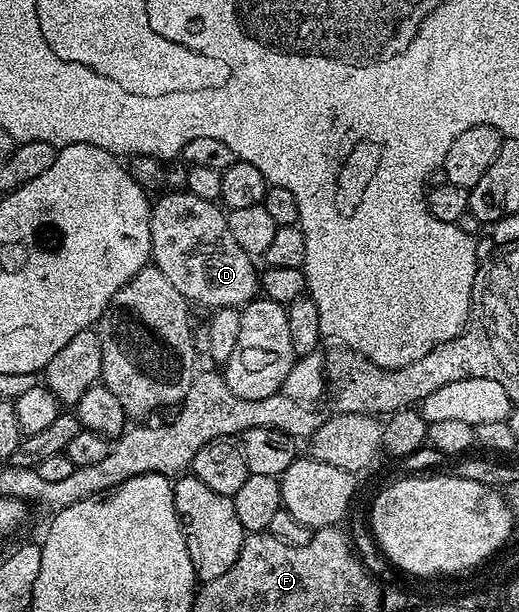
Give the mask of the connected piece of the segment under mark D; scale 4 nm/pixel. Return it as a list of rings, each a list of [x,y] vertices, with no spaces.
[[[186,190],[164,191],[151,205],[149,234],[150,263],[161,270],[192,305],[200,304],[210,310],[242,309],[260,295],[256,261],[237,246],[229,231],[227,212],[216,201],[197,198],[197,194]]]

